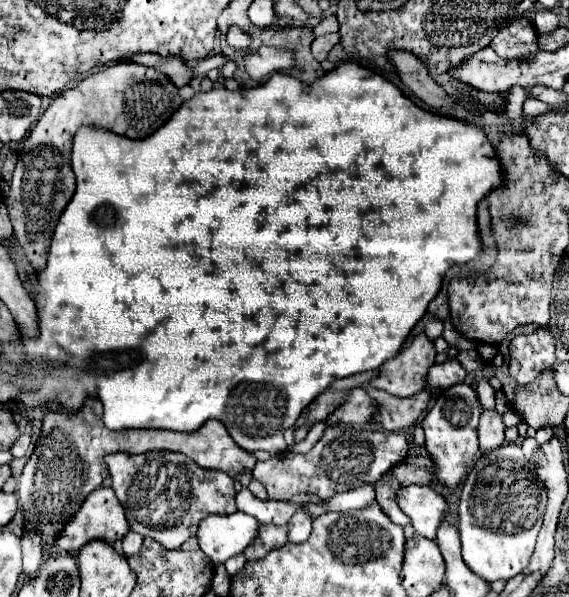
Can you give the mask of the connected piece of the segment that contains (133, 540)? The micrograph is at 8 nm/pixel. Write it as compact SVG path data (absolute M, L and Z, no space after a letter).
M129 532L123 538L123 552L125 552L125 556L133 556L135 552L139 552L141 544L143 544L143 538L139 534L135 534L135 532Z

